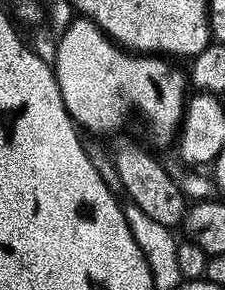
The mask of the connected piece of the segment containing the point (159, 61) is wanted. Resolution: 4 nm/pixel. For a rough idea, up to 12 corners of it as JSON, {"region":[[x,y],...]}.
{"region":[[75,17],[52,57],[64,108],[114,134],[126,106],[166,142],[188,78]]}

